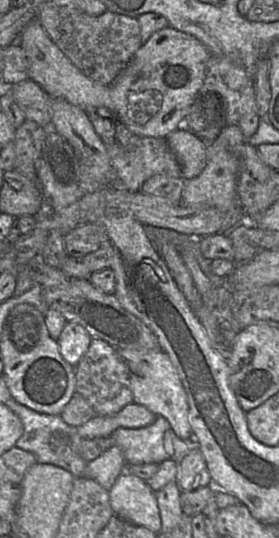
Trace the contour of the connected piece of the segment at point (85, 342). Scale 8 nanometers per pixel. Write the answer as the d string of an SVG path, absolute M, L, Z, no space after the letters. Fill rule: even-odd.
M67 323L57 339L58 347L63 359L76 367L86 354L92 338L80 325Z

